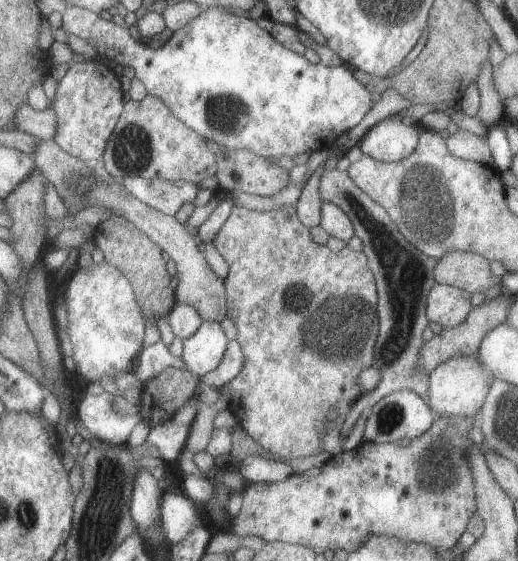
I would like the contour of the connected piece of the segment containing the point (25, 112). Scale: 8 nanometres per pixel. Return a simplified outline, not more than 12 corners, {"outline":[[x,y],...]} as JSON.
{"outline":[[29,101],[17,112],[17,130],[54,140],[58,117]]}

